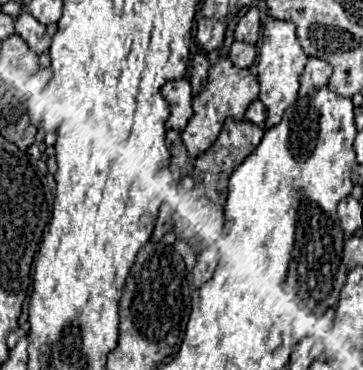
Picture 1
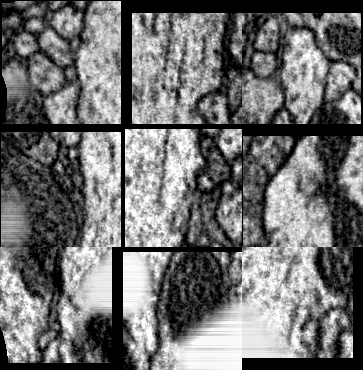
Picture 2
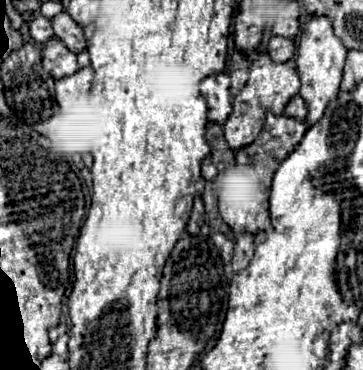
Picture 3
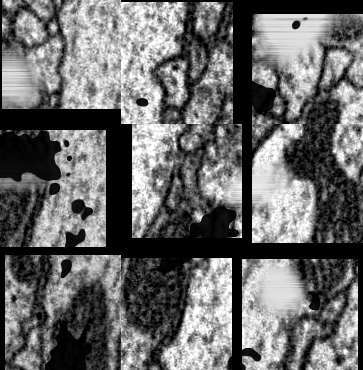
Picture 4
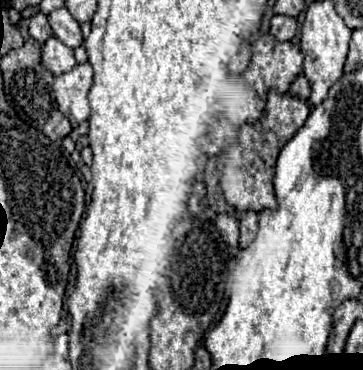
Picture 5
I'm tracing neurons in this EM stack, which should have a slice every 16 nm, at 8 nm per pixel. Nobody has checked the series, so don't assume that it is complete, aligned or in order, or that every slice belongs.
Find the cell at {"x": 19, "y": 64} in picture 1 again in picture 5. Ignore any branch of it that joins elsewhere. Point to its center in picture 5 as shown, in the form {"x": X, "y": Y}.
{"x": 59, "y": 59}

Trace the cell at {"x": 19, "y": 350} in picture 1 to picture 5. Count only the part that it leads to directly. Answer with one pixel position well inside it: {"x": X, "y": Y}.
{"x": 57, "y": 367}

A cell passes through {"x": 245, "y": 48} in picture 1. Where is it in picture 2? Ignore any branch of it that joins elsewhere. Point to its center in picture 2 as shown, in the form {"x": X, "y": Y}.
{"x": 263, "y": 65}

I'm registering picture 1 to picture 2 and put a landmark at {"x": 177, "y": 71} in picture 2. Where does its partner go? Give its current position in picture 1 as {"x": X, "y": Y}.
{"x": 142, "y": 53}

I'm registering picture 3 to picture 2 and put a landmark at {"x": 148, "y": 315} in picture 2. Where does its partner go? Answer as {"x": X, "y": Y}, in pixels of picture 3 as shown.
{"x": 148, "y": 301}

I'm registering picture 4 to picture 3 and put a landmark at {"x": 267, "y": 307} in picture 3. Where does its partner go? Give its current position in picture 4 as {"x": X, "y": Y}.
{"x": 225, "y": 302}

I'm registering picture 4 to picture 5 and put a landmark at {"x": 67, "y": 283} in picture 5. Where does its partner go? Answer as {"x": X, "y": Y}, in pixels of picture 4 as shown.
{"x": 40, "y": 277}

